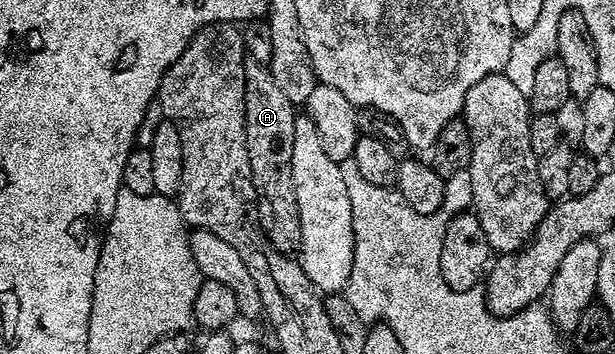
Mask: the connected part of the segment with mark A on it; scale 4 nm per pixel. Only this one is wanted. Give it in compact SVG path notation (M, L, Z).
M248 61L245 65L245 136L251 179L255 185L255 216L275 250L290 255L301 244L301 220L297 212L297 192L293 188L293 132L297 106L281 93L266 66Z

